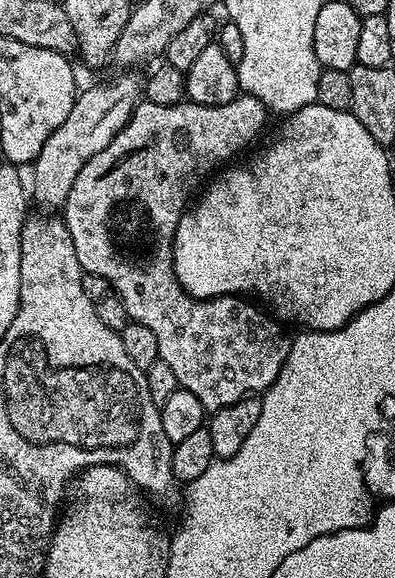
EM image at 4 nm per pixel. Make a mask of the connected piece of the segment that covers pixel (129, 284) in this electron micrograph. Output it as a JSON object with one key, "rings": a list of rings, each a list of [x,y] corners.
{"rings":[[[246,95],[217,107],[190,103],[158,106],[146,99],[140,100],[109,147],[97,151],[97,155],[81,167],[81,175],[73,179],[73,187],[61,206],[61,216],[73,239],[79,266],[84,273],[109,279],[121,303],[125,303],[128,318],[141,323],[141,327],[149,327],[149,331],[157,335],[159,360],[173,367],[179,387],[193,391],[207,411],[229,407],[248,395],[262,394],[277,379],[291,350],[289,333],[287,337],[282,329],[284,326],[270,312],[262,313],[258,304],[239,295],[206,299],[190,297],[181,287],[173,263],[179,214],[188,208],[193,194],[205,179],[235,159],[230,157],[237,156],[262,131],[267,117],[269,110],[257,98]]]}

